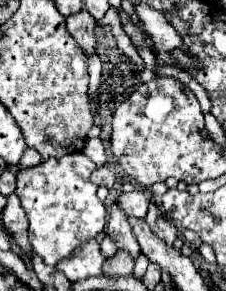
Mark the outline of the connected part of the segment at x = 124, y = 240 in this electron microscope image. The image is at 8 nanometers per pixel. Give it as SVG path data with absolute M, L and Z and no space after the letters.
M116 202L112 204L112 210L110 210L110 216L108 216L106 234L112 238L116 248L126 250L132 256L132 260L136 260L140 256L140 246L136 242L136 236L130 230L128 218L124 216L124 212L120 208L116 208Z

